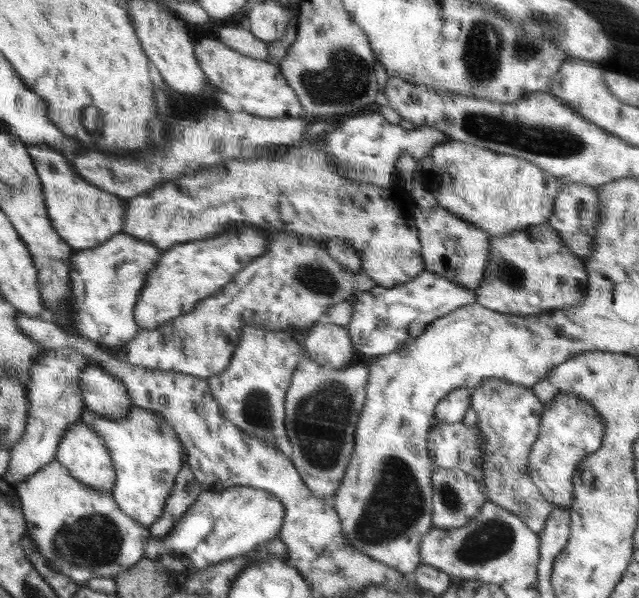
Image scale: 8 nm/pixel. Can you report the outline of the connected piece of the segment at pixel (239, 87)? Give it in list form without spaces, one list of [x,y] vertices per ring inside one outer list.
[[[197,38],[193,46],[196,60],[211,84],[231,94],[240,102],[242,110],[257,117],[277,119],[296,118],[304,112],[294,89],[276,65],[241,54],[217,39]]]

